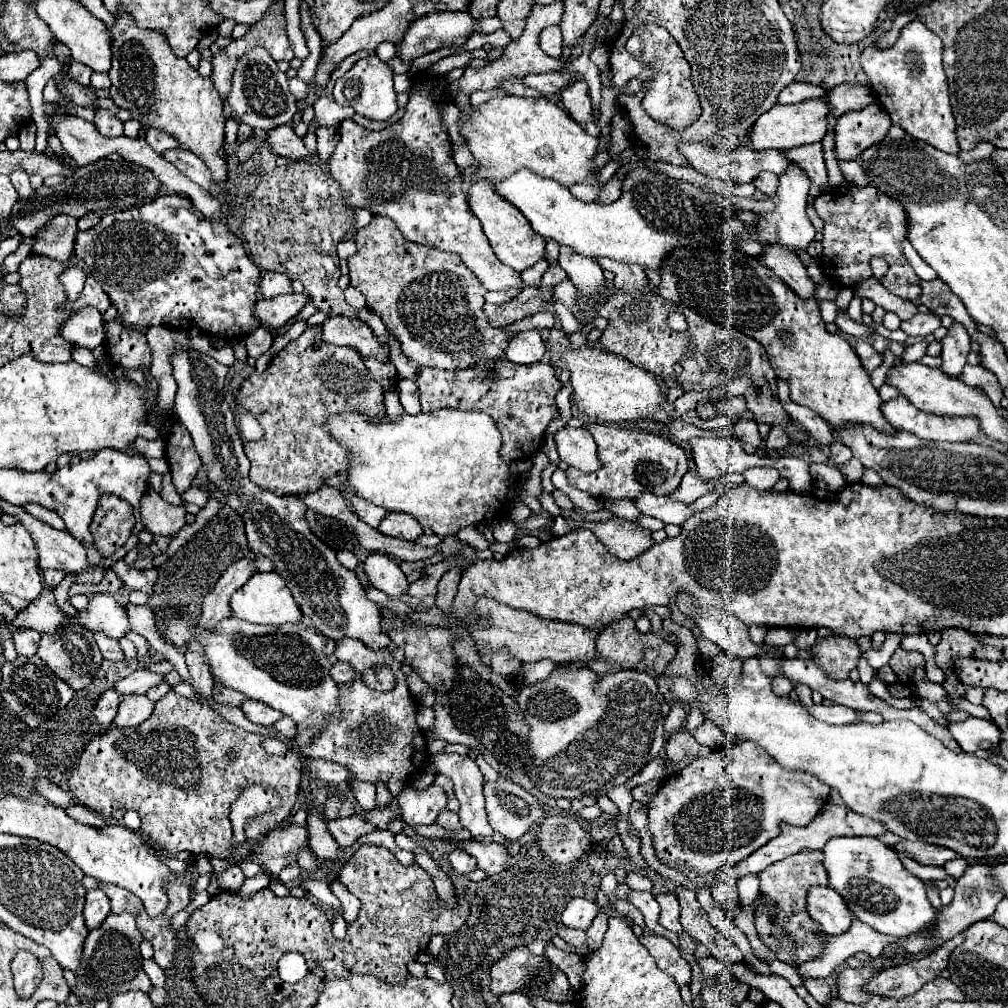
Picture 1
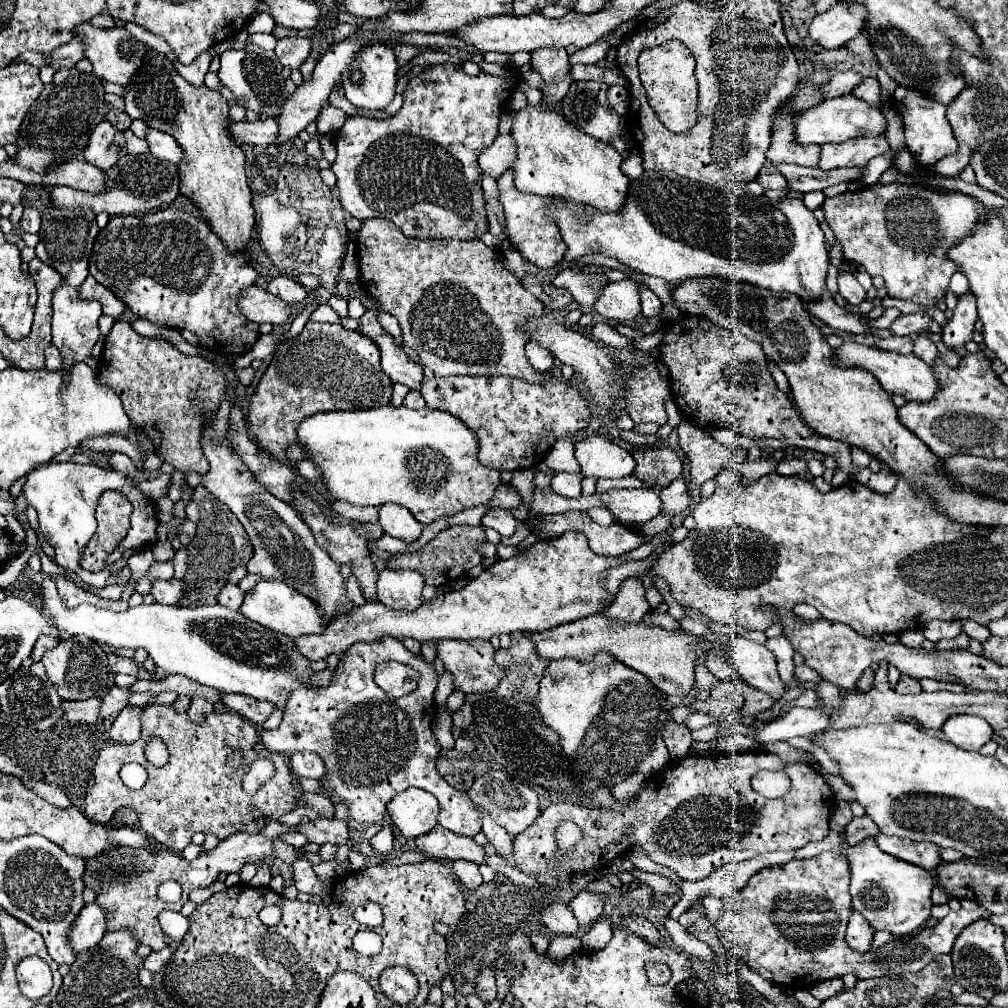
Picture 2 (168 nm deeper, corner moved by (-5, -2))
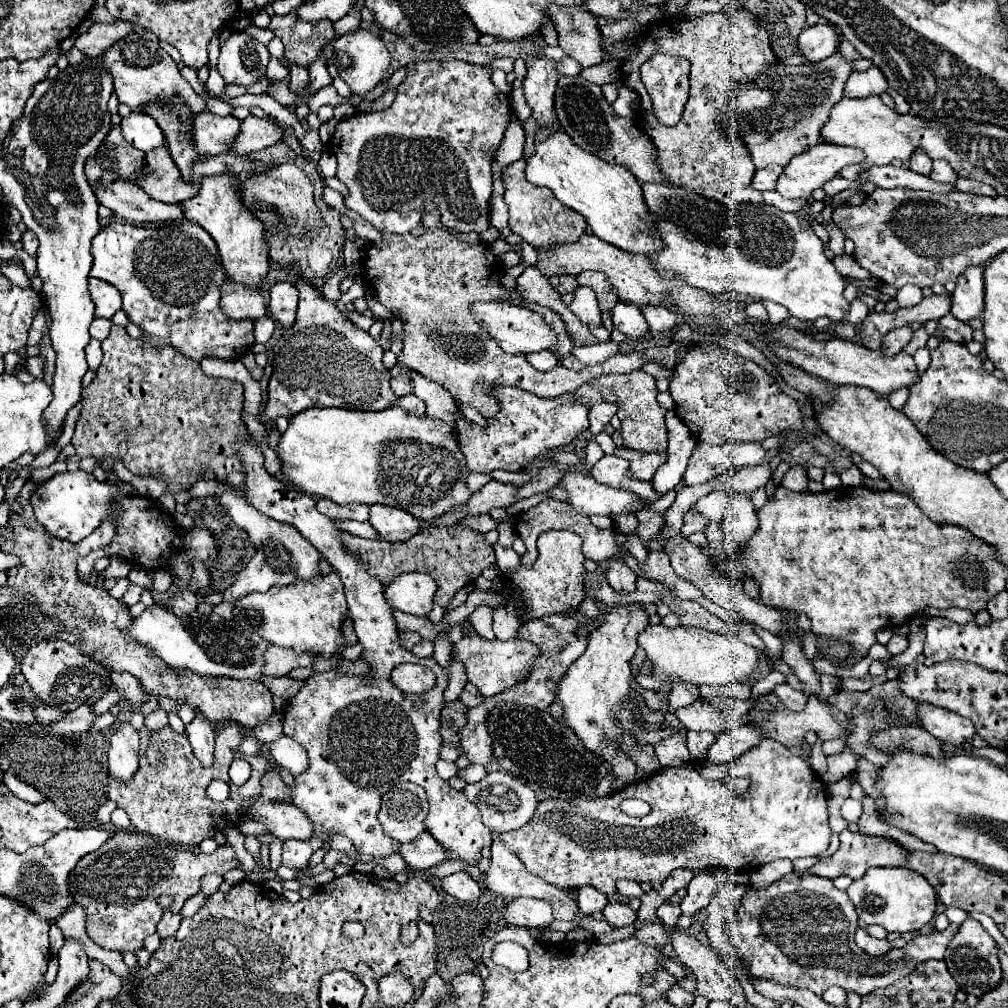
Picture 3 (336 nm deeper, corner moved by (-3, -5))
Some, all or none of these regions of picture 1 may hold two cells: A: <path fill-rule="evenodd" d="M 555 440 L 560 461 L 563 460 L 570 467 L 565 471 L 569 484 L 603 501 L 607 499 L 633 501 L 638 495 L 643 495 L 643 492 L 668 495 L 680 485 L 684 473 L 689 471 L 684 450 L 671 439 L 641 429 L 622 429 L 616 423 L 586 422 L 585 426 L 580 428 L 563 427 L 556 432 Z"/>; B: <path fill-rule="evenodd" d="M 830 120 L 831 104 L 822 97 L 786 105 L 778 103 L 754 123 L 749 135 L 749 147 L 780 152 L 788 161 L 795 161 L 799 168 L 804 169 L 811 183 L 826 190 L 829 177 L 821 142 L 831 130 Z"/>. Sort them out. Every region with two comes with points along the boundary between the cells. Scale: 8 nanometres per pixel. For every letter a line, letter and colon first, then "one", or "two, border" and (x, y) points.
A: two, border (585, 426), (597, 445), (597, 456), (601, 465), (595, 471), (589, 473), (570, 467)
B: two, border (820, 143), (816, 141), (790, 147), (783, 153)

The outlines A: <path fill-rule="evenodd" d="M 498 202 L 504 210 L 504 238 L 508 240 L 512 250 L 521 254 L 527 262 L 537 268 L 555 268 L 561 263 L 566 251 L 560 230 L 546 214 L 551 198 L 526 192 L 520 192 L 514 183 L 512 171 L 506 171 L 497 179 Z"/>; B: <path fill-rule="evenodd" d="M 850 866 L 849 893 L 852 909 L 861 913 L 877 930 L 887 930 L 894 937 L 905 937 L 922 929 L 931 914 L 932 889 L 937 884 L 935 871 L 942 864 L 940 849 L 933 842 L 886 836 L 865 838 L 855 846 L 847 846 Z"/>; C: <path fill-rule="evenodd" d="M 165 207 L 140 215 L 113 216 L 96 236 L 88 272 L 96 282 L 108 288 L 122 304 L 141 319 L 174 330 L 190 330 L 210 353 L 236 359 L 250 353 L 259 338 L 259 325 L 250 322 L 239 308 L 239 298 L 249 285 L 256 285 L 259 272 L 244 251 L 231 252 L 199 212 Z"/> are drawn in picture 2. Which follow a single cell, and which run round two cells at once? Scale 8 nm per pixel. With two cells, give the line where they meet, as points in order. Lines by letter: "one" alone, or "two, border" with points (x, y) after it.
A: one
B: two, border (875, 838), (877, 845), (885, 852), (934, 872)
C: one

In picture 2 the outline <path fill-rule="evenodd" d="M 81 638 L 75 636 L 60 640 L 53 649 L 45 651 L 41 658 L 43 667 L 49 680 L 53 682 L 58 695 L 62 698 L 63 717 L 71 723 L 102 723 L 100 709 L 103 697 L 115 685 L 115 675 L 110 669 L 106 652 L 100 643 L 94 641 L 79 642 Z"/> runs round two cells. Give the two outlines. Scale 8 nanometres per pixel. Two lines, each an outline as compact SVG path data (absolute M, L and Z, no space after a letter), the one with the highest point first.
M79 636L60 640L57 646L43 653L41 662L63 701L83 701L93 697L102 699L115 685L116 673L110 669L100 643L87 640L83 641L87 644L81 644L79 640Z
M95 697L83 701L63 701L63 717L71 723L102 723L104 721L100 715L102 702L103 699Z

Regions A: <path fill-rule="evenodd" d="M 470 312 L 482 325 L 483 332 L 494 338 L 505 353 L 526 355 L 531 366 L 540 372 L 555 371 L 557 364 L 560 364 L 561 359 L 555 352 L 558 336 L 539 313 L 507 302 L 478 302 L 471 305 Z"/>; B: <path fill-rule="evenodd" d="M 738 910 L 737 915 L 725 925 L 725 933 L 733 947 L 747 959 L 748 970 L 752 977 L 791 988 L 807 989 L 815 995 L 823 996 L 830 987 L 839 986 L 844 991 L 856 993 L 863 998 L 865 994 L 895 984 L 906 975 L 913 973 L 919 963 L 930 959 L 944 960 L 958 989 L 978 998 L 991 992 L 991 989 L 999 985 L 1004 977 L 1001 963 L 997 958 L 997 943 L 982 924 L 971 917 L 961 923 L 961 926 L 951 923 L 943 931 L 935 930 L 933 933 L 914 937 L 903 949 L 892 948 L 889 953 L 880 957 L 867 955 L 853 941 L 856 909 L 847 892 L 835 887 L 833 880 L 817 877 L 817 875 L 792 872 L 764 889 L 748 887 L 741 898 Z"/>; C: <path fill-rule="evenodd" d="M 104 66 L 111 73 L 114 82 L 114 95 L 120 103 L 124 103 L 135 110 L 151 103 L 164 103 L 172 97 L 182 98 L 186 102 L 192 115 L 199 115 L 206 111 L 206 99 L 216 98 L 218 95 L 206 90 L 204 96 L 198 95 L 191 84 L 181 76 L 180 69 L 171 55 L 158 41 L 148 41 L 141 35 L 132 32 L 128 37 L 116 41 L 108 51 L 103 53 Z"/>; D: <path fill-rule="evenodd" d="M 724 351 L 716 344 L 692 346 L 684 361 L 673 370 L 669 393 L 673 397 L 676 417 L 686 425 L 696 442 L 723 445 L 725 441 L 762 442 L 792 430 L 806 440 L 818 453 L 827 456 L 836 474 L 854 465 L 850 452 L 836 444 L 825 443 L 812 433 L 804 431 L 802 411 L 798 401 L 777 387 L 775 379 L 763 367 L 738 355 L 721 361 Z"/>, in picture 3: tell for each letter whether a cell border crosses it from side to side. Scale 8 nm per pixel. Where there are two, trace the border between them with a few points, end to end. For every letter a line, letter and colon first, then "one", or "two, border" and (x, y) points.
A: two, border (554, 349), (544, 348), (541, 351), (530, 352), (526, 355)
B: two, border (960, 926), (946, 946), (943, 955), (944, 959)
C: one
D: one

